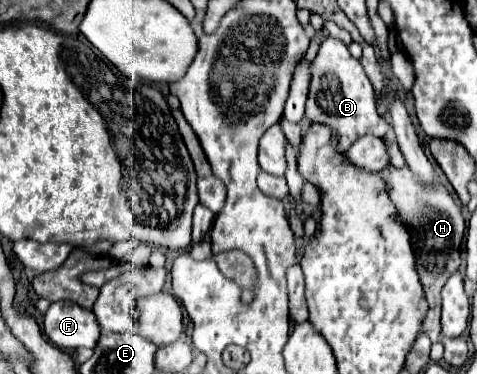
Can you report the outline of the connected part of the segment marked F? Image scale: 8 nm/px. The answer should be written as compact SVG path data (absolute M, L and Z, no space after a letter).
M55 301L49 305L45 319L45 335L63 349L93 349L99 339L99 323L89 309L81 309L73 301Z

